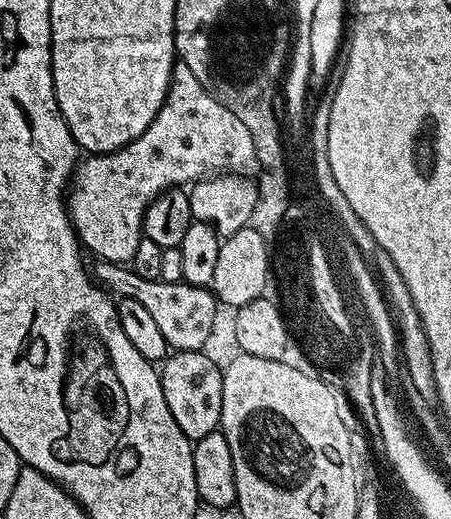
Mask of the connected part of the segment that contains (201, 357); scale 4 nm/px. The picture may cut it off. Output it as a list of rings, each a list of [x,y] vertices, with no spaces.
[[[176,350],[162,363],[159,383],[165,392],[165,404],[177,420],[177,428],[192,440],[209,436],[220,429],[223,399],[223,370],[203,350]]]

